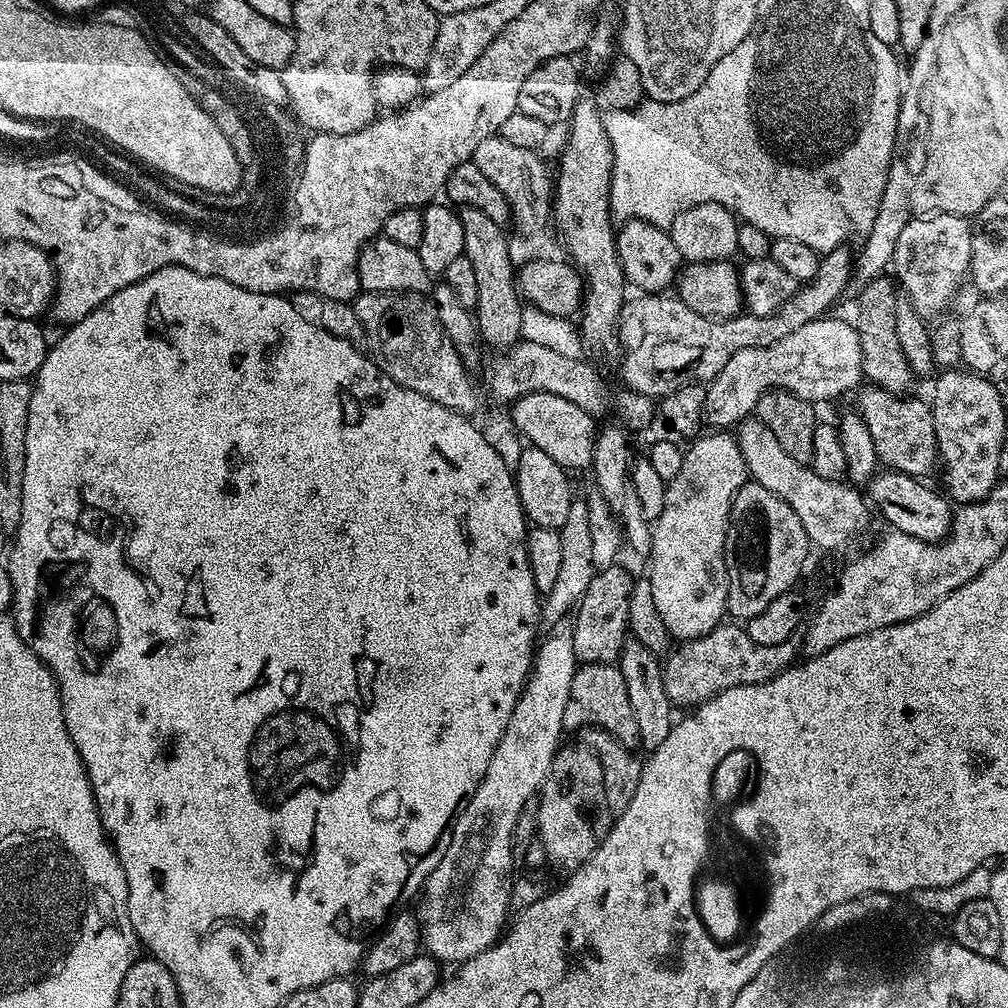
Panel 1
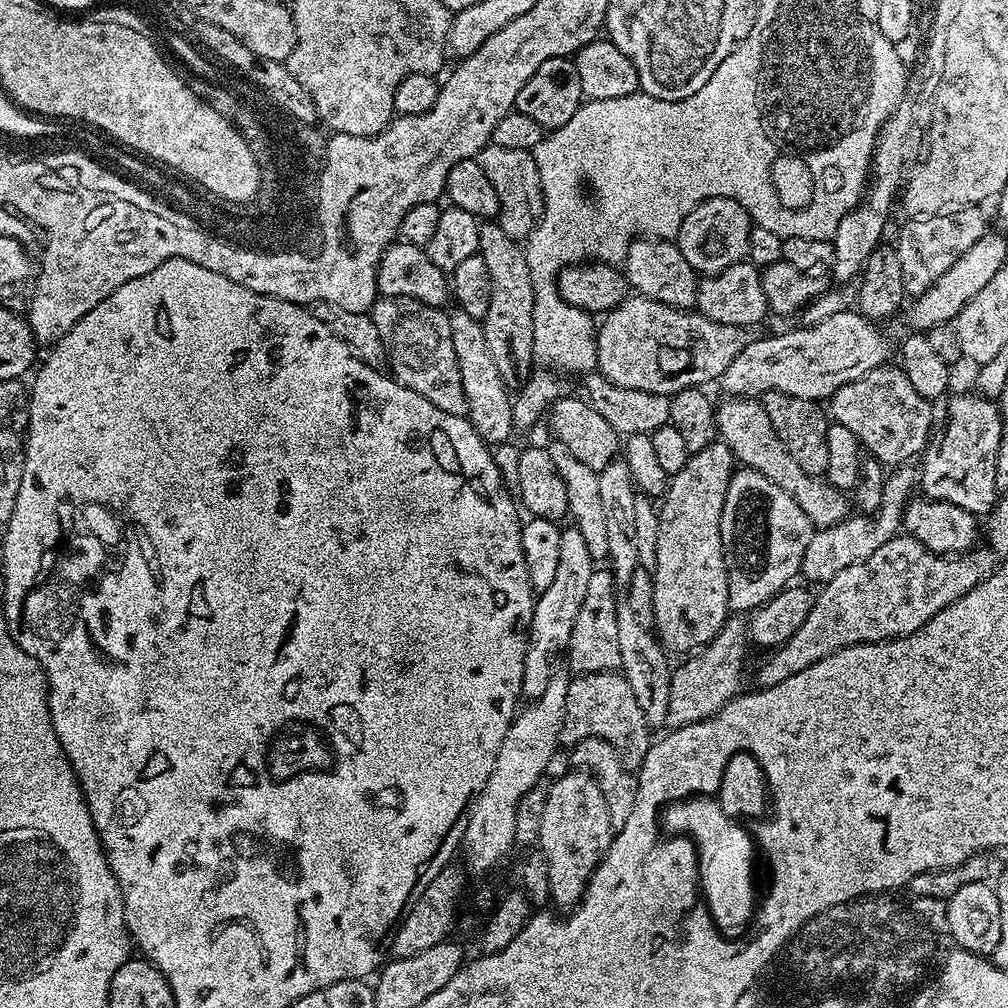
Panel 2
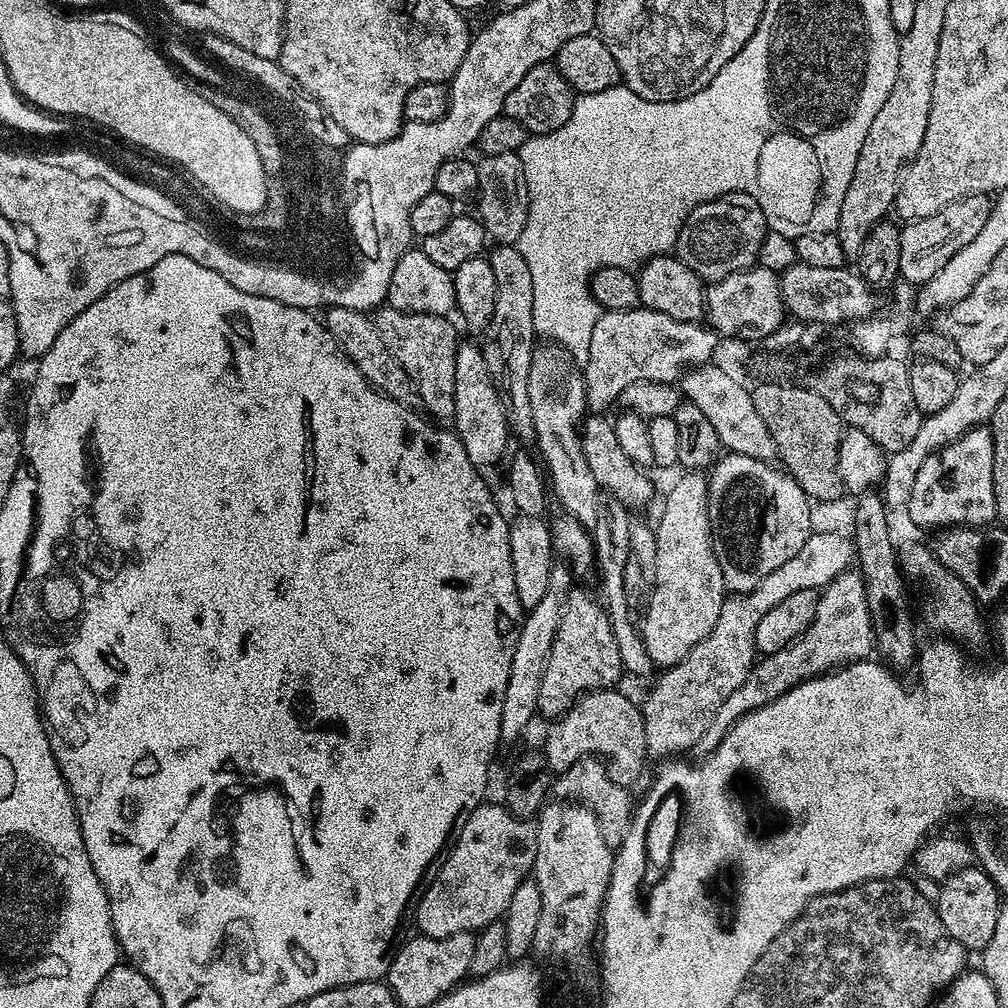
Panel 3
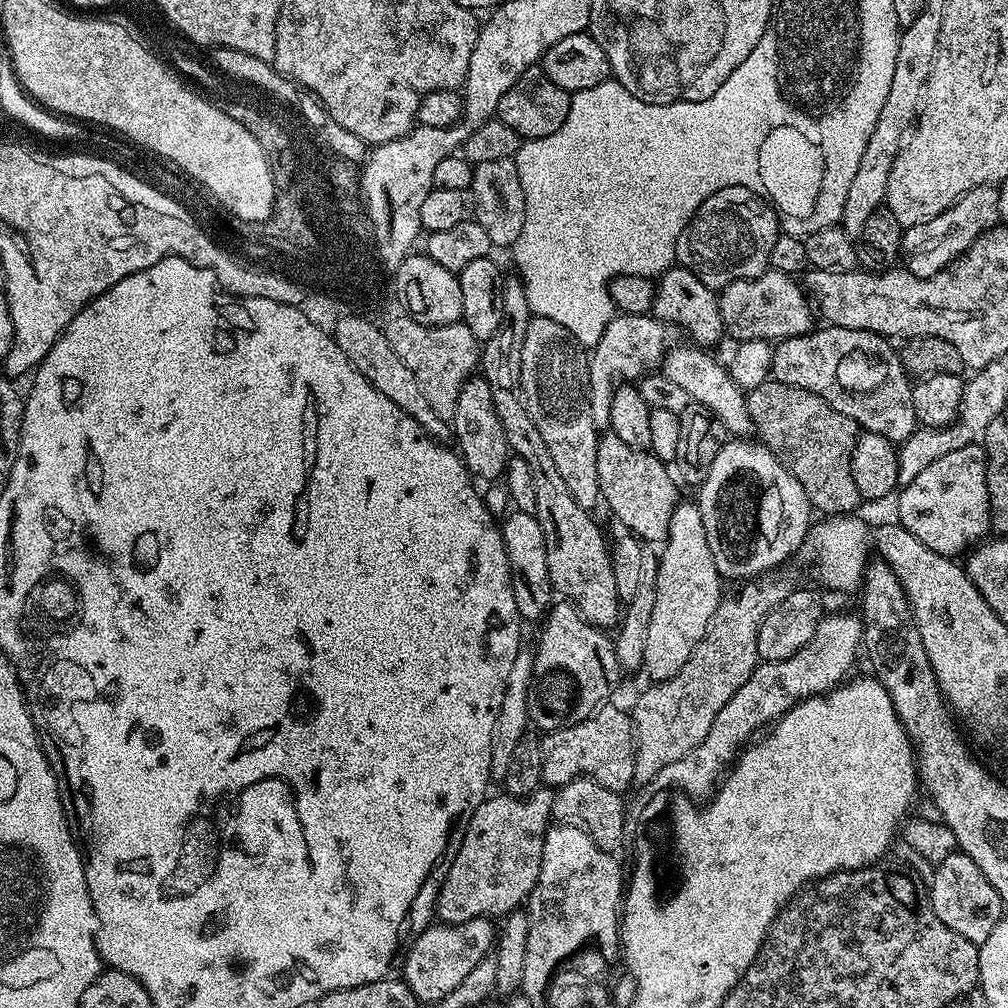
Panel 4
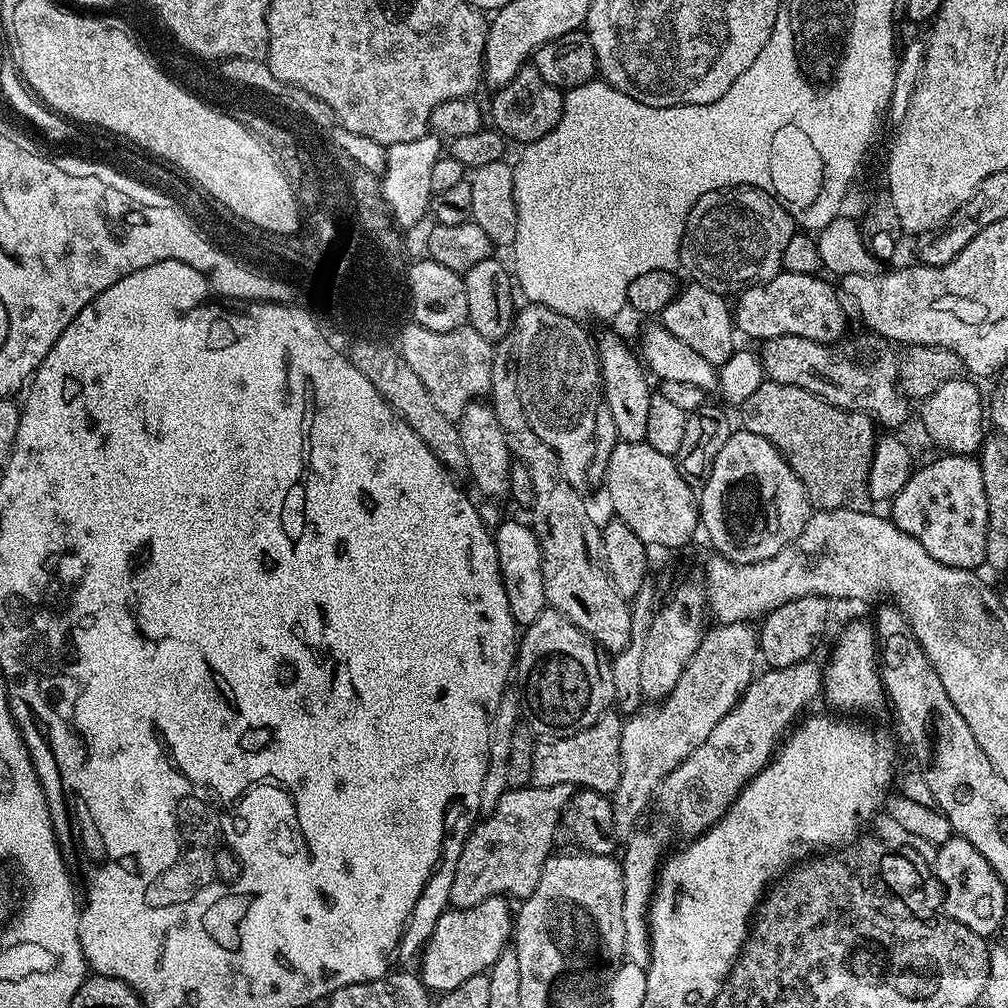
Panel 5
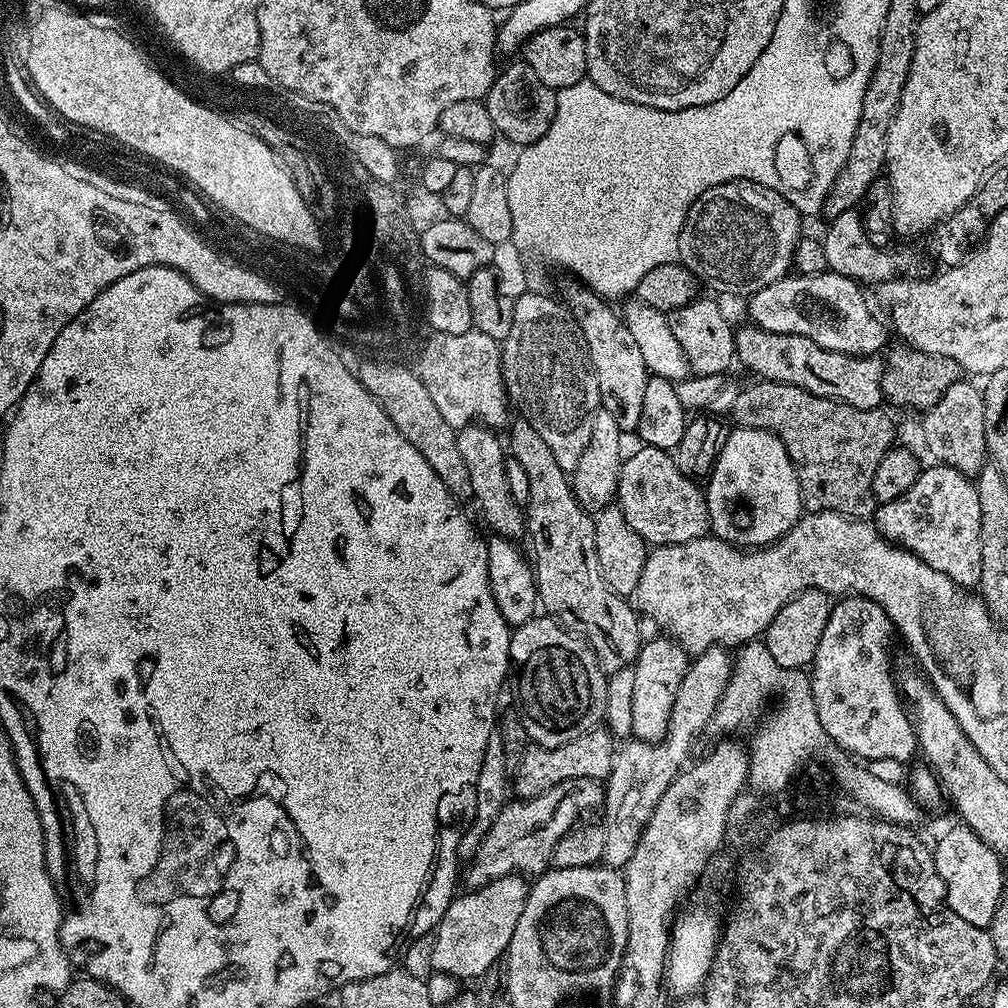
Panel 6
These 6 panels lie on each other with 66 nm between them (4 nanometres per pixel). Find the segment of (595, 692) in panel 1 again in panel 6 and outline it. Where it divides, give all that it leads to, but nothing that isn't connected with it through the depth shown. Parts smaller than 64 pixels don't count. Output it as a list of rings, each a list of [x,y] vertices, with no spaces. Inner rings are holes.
[[[607,727],[591,728],[586,734],[578,734],[570,742],[557,748],[530,746],[522,754],[522,762],[514,768],[514,792],[519,799],[529,800],[538,794],[546,794],[554,786],[574,778],[594,778],[607,781],[611,774],[614,757],[614,736]]]

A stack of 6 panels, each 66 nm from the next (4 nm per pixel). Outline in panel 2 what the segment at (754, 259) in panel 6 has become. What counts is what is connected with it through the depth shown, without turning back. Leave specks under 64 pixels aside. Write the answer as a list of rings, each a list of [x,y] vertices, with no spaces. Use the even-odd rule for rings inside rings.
[[[719,196],[704,200],[683,219],[676,243],[686,262],[699,275],[716,275],[747,257],[753,226],[752,217],[738,201]]]

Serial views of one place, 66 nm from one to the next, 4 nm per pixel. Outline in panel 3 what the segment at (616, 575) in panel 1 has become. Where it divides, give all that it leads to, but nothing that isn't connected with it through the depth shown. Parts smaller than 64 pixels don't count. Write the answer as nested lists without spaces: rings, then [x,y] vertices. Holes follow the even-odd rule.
[[[580,586],[573,587],[568,595],[558,634],[542,674],[542,686],[538,690],[536,706],[541,717],[559,718],[584,693],[619,685],[620,672],[625,671],[625,666],[618,654],[618,642],[614,642],[614,630],[608,621],[605,605],[597,597],[596,600],[590,593],[583,592]]]

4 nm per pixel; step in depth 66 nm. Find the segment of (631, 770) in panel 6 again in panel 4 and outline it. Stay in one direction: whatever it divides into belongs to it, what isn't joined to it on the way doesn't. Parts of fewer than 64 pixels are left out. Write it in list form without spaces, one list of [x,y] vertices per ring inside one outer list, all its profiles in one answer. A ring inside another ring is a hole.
[[[760,578],[743,585],[741,592],[721,599],[718,610],[698,646],[674,678],[657,681],[646,689],[630,710],[635,746],[635,778],[639,784],[653,783],[658,771],[676,762],[698,746],[718,710],[734,698],[738,686],[750,678],[758,663],[758,626],[766,614],[793,590],[793,581]]]

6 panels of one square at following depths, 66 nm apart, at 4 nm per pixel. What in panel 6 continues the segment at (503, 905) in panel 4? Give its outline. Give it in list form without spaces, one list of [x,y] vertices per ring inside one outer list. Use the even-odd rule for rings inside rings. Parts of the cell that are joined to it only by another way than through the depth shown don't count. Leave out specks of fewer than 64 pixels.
[[[574,778],[564,784],[546,790],[546,794],[538,794],[529,800],[519,798],[509,799],[504,809],[494,820],[494,826],[484,835],[478,850],[473,854],[467,865],[468,873],[463,873],[469,889],[481,888],[494,878],[523,874],[535,878],[542,872],[547,872],[554,854],[554,846],[566,833],[577,827],[583,812],[591,808],[599,809],[604,803],[605,785],[594,778]]]

